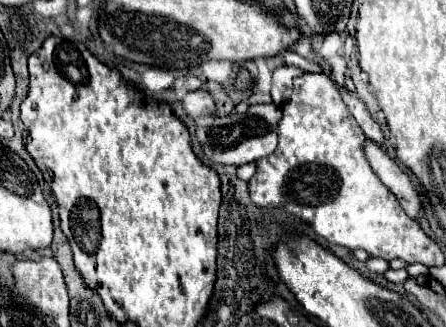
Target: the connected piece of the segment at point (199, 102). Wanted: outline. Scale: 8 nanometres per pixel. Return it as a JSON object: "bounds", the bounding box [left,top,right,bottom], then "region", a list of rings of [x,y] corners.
{"bounds":[181,90,215,118],"region":[[[195,90],[185,94],[185,98],[181,100],[185,112],[191,118],[199,118],[199,116],[211,116],[215,114],[215,100],[207,90]]]}

